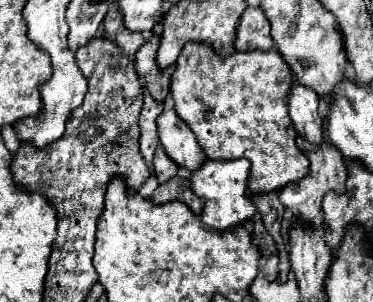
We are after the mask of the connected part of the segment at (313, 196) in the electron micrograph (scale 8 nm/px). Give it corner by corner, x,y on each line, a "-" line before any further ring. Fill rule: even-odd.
297,135
297,145
301,147
301,151
307,155
309,163
311,163
311,173
307,173
303,179
289,183
281,189
279,199
285,207
289,207
295,217
301,217
305,223
311,223
319,211
321,211
321,201
323,195
327,191
335,191
335,193
345,193
345,179
347,179
347,171
345,171
345,159
339,153
339,149
335,145
331,145
329,141
323,141
321,145
311,145
311,141
307,141
305,137

